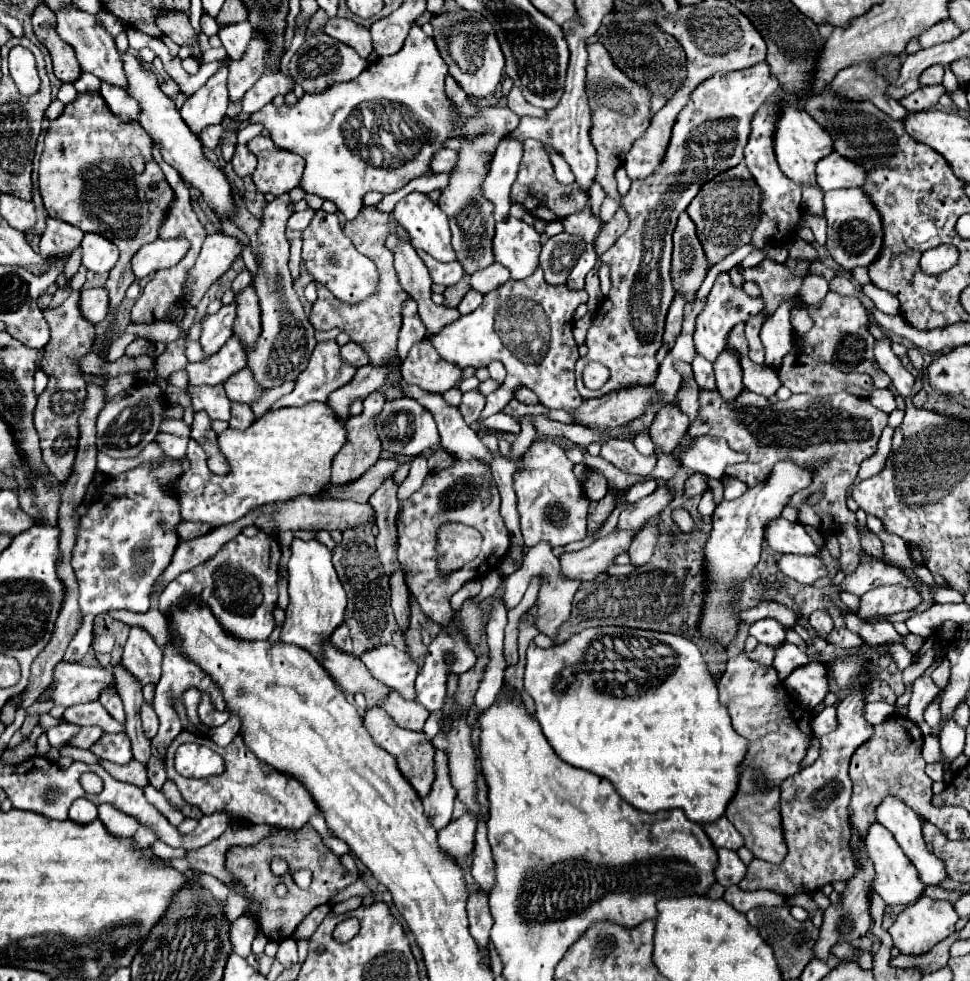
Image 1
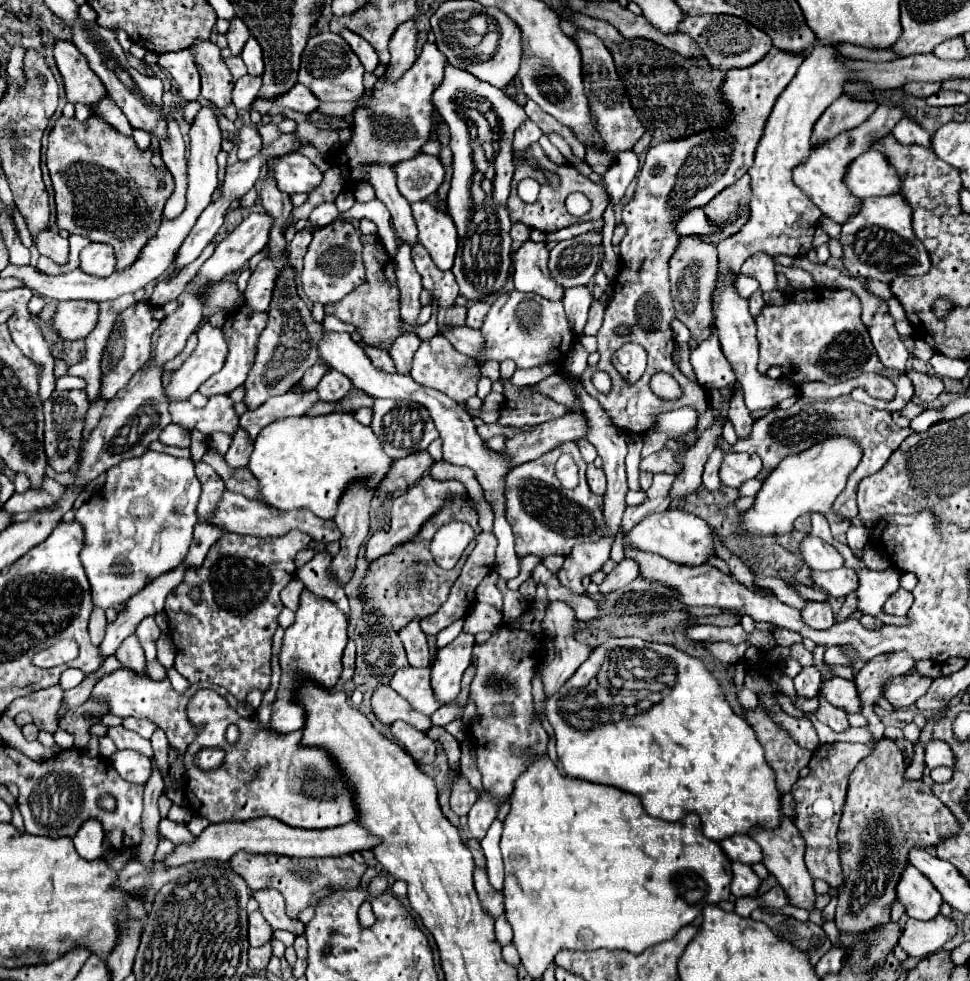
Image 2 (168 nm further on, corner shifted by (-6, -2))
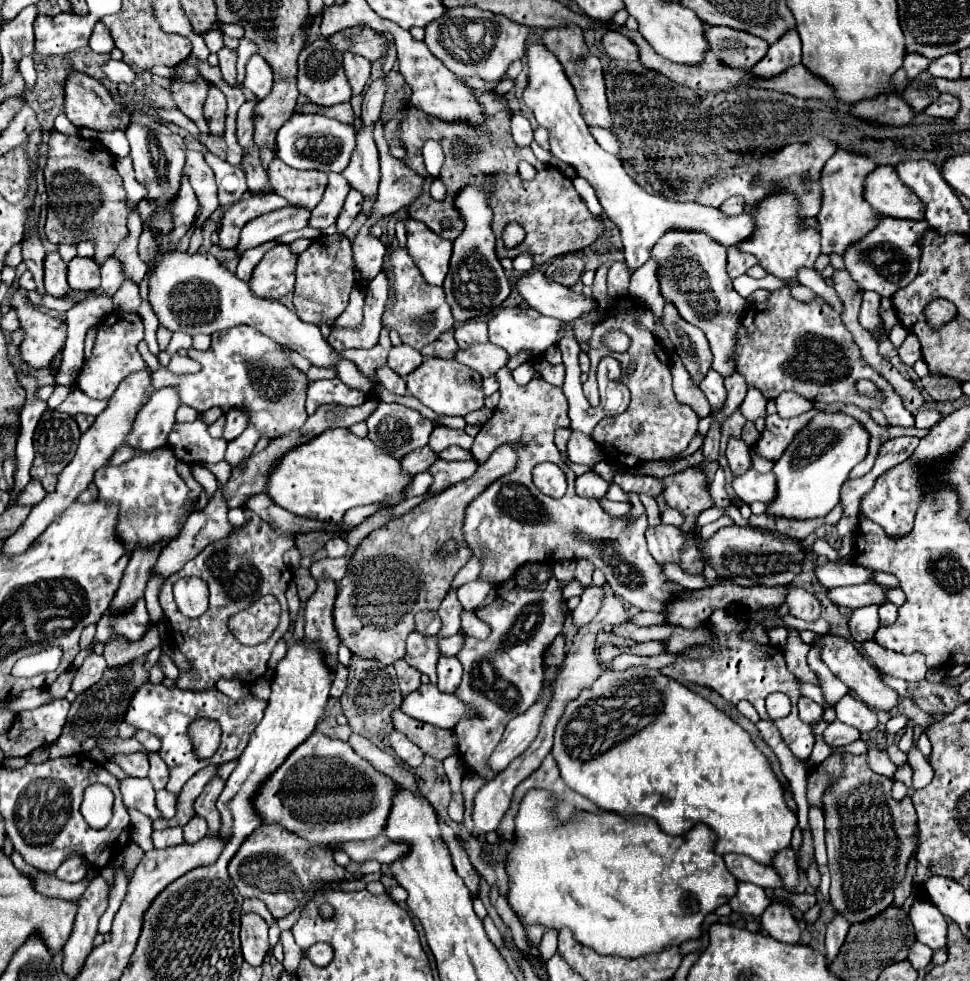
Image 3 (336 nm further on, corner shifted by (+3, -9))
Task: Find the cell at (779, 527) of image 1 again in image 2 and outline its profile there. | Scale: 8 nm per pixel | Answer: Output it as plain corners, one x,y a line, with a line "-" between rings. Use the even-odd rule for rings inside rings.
812,535
802,541
802,555
808,567
814,571
832,571
844,565
844,557
832,545

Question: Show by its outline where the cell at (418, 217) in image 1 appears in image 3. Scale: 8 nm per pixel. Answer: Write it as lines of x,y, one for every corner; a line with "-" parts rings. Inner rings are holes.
409,216
403,218
407,228
407,250
415,264
419,266
423,278
433,284
441,286
451,258
451,242
441,238
439,234
431,232
423,222
413,220

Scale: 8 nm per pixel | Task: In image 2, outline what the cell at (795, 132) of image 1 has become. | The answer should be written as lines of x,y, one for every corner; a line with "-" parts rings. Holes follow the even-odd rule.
880,105
860,127
846,131
846,133
840,133
832,141
814,147
810,151
808,161
794,169
796,185
820,207
820,211
826,217
830,217
838,225
844,225
844,221
848,221
848,217
854,217
860,211
860,205
862,205
862,199
860,197
856,199
856,195
852,195
852,191
844,185
844,173
846,173
848,165
854,161
854,157
860,157
876,141
880,141
880,137
886,137
894,129
896,121
902,119
902,115
904,115
902,109

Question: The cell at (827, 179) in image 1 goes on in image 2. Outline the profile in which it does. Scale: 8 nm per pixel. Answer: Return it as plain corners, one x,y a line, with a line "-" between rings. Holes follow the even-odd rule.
870,149
852,161
844,181
860,199
902,193
902,181
896,169
892,169
892,165
888,165
888,159
876,149

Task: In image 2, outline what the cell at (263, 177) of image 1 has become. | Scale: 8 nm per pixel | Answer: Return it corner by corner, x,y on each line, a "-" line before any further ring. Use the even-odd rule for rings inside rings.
290,153
290,155
280,157
272,165
272,171
278,181
278,189
288,195
310,193
324,179
324,173
308,157
300,153

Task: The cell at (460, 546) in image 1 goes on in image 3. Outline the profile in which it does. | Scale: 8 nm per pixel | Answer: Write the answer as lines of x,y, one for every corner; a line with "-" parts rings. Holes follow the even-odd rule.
499,446
487,462
479,464
471,478
465,478
437,496
429,496
391,524
371,532
351,556
351,566
339,582
335,600
335,628
339,638
353,654
361,658
377,658
385,664
405,656
405,640
415,630
415,614
421,610
437,610
443,596
451,588
455,574
473,556
463,538
463,522
467,506
497,478
515,470
519,460
519,446
-
447,538
455,538
461,546
455,556
445,562
435,562
433,552

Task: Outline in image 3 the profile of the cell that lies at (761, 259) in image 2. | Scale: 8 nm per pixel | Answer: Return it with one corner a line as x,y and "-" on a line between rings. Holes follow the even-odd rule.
727,250
727,272
731,278
739,278
741,274
745,274
751,266
757,264
755,256
751,254
743,254
743,252
737,252
737,250

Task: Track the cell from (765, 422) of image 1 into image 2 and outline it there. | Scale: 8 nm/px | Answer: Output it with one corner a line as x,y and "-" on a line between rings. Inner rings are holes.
850,395
844,397
836,397
836,399
826,399
826,401
810,401
806,397
800,397
790,409
772,409
768,411
766,417
758,419
752,427
752,435
748,439
740,439
734,447
730,447
722,437
718,439
718,447
722,447
724,451
752,451
758,453
764,469
758,475
758,481
764,481
768,471
774,469
784,457
792,455
792,453
800,453
808,447
812,447
816,441
824,441
826,437
832,435
848,435
852,439
856,439
862,449
864,449
864,457
860,461
860,465
856,467
856,471
850,475
846,489
838,495
836,503
834,503
834,511
840,517
846,519
854,519
858,515
858,505
856,505
856,489
858,483
864,477
874,475
876,471
882,469
882,465
886,465
886,461
890,459
890,455
900,447
900,443
910,437
912,433
916,433
914,429
906,427
898,427
888,411
880,411
874,407
868,407
864,403
858,403
854,399
850,399

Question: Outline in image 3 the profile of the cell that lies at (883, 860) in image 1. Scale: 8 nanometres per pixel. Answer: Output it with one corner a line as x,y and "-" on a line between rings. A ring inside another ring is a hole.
915,898
909,910
911,924
919,942
933,950
947,946
947,922
945,916
925,898

